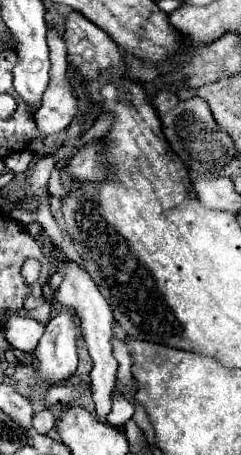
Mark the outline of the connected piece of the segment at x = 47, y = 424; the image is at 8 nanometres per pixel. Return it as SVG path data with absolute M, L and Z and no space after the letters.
M43 409L43 411L35 413L35 417L33 417L33 427L37 429L37 433L47 435L47 433L53 429L53 425L55 425L55 415L53 415L53 411Z

